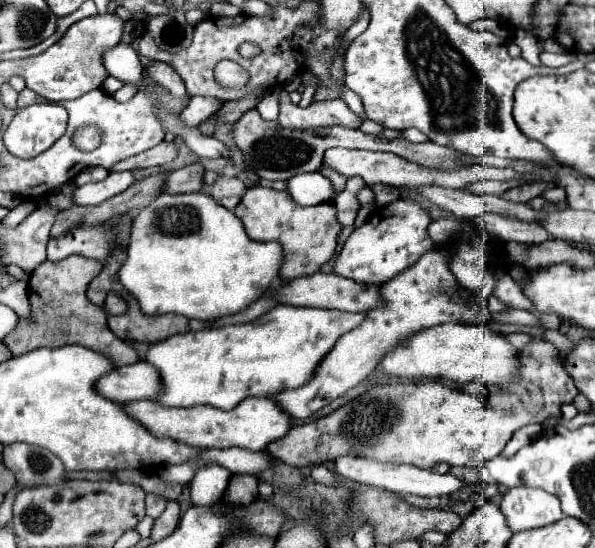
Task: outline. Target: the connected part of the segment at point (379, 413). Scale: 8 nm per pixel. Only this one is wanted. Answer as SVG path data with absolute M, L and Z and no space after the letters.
M535 338L527 344L517 356L517 374L509 378L505 384L493 384L489 390L487 400L479 400L477 396L449 388L437 380L421 380L419 384L377 384L359 398L351 400L349 404L337 408L329 416L323 416L315 422L293 426L283 438L271 442L267 452L295 468L303 466L317 466L325 462L333 462L341 456L357 456L357 458L373 458L377 462L393 462L393 464L413 464L417 468L433 468L439 462L447 462L453 466L469 466L477 468L483 466L487 460L495 458L505 444L511 440L513 432L527 426L527 424L541 424L551 416L561 414L563 404L571 404L577 396L577 388L561 362L555 360L557 348L551 342Z

